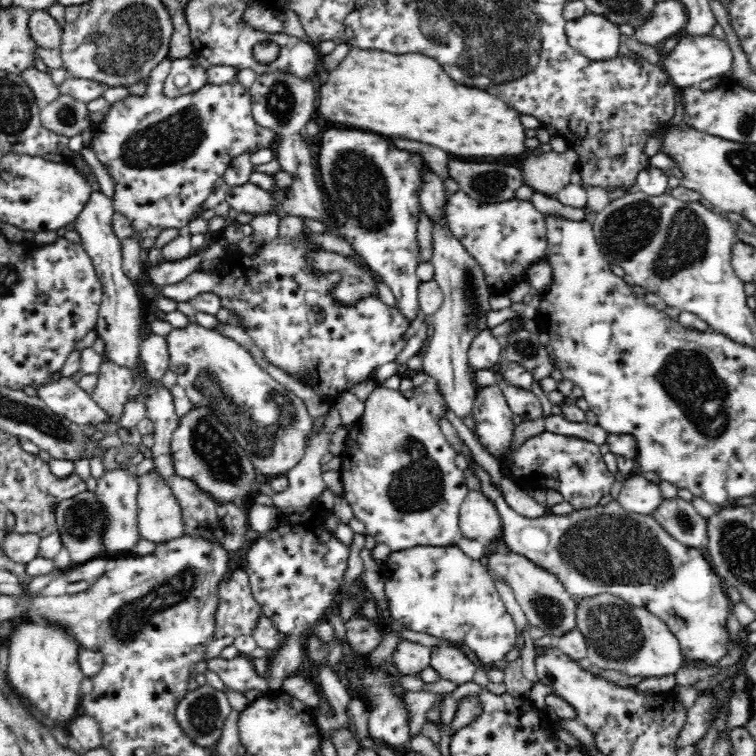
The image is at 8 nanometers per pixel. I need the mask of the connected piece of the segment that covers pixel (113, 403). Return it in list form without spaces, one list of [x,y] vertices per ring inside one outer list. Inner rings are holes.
[[[105,359],[98,370],[98,376],[92,399],[112,415],[112,422],[118,422],[128,392],[134,386],[134,376],[128,368],[120,368]]]

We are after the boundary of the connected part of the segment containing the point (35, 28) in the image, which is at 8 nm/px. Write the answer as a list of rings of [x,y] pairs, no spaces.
[[[48,9],[31,11],[28,29],[38,48],[60,49],[63,30],[56,20],[50,16]]]

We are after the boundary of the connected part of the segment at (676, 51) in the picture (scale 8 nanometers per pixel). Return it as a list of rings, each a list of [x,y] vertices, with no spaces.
[[[686,36],[670,52],[665,52],[665,60],[660,65],[664,68],[674,85],[680,90],[698,86],[703,80],[720,76],[726,80],[726,74],[731,71],[734,62],[732,47],[728,41],[716,36]]]

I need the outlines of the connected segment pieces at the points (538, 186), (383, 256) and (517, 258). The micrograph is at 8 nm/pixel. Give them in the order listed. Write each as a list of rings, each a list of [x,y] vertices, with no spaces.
[[[572,147],[564,152],[551,150],[540,155],[526,155],[521,167],[524,182],[535,192],[556,196],[570,183],[572,172],[578,168],[577,160],[577,152]]]
[[[358,130],[322,131],[317,144],[320,152],[316,167],[319,184],[324,190],[332,215],[333,224],[330,226],[366,259],[368,266],[374,272],[383,278],[396,297],[396,307],[402,311],[402,315],[406,315],[409,322],[412,322],[419,308],[418,286],[422,282],[416,273],[418,265],[422,262],[418,244],[418,222],[420,222],[420,212],[423,212],[420,192],[422,184],[426,182],[424,178],[428,162],[418,152],[398,150],[380,136]]]
[[[460,190],[449,196],[445,222],[454,238],[481,266],[489,292],[506,296],[514,284],[524,280],[526,271],[543,259],[548,250],[546,216],[532,201],[522,199],[487,203]]]

